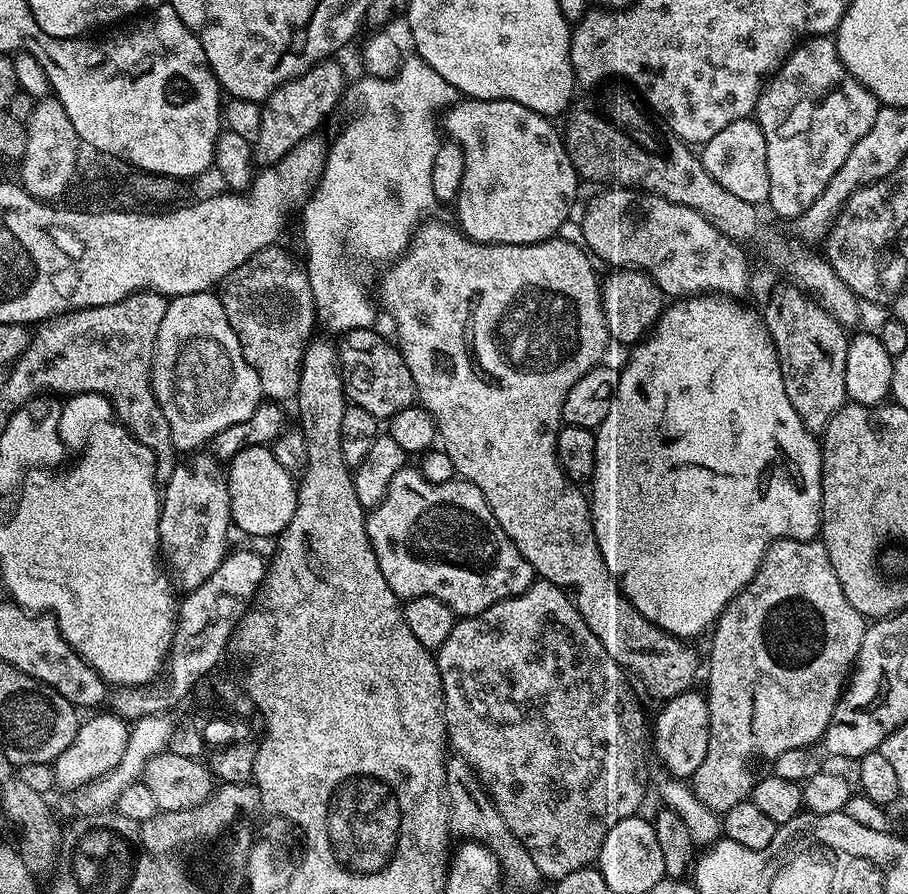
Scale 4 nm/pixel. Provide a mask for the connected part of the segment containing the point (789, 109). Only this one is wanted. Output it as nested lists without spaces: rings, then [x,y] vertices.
[[[816,34],[808,41],[797,43],[789,52],[787,60],[779,65],[778,71],[760,89],[760,97],[756,103],[754,119],[760,125],[766,138],[766,170],[770,170],[770,194],[767,207],[772,207],[780,216],[785,216],[788,222],[801,216],[826,190],[826,182],[838,174],[842,162],[846,162],[850,150],[874,126],[874,118],[878,114],[881,103],[876,95],[866,86],[862,86],[848,75],[836,49],[835,39],[824,34]]]

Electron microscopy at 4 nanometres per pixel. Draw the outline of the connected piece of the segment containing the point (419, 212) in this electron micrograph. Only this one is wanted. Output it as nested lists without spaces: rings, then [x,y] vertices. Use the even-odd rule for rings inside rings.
[[[415,54],[405,55],[400,69],[392,76],[364,76],[357,82],[356,113],[337,134],[336,141],[327,145],[324,170],[303,205],[304,248],[308,251],[306,271],[315,298],[317,319],[338,334],[371,329],[376,324],[374,302],[363,282],[356,280],[352,273],[352,260],[384,265],[399,260],[421,227],[424,212],[437,207],[438,201],[430,186],[430,170],[434,170],[434,154],[438,147],[437,118],[441,110],[457,103],[457,100],[456,88],[450,86],[434,66]]]

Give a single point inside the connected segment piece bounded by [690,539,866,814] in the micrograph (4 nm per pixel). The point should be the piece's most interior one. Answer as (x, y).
(782, 651)

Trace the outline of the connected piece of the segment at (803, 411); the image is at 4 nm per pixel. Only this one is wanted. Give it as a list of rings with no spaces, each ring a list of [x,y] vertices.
[[[792,282],[784,283],[788,284],[778,285],[769,294],[762,319],[776,347],[790,406],[798,410],[798,418],[802,418],[809,432],[820,434],[848,400],[846,354],[850,336],[844,325],[803,288]]]

